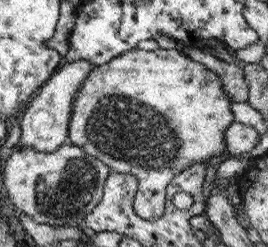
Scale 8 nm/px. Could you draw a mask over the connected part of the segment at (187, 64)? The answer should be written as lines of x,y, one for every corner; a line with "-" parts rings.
162,48
127,51
88,74
73,99
68,136
72,145
103,161
114,173
129,173
137,178
133,209
139,217
153,221
165,211
166,187
176,175
195,163
206,163
228,151
224,133
235,118
231,112
232,100
223,89
222,80
213,71
181,51

